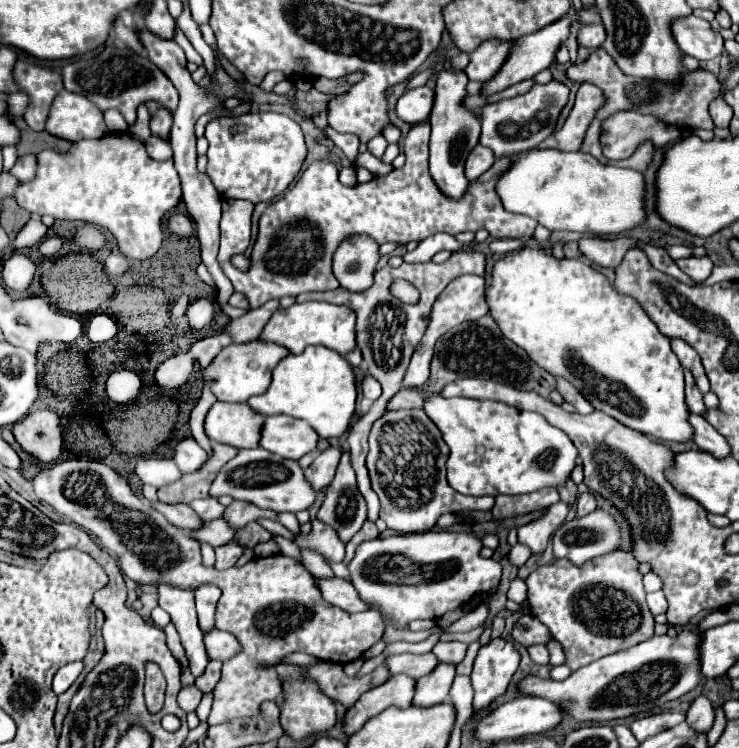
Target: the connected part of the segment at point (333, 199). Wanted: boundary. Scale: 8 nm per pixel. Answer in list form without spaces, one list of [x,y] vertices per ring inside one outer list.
[[[417,124],[411,128],[409,132],[411,136],[405,138],[405,156],[407,162],[405,166],[389,172],[387,176],[381,178],[373,178],[371,182],[365,184],[357,184],[353,188],[347,188],[339,182],[337,178],[337,166],[333,160],[325,158],[325,160],[315,160],[313,164],[307,166],[307,170],[303,172],[303,176],[297,180],[297,184],[285,192],[285,198],[277,200],[275,204],[269,204],[267,210],[263,212],[261,220],[259,220],[259,234],[251,252],[251,266],[247,272],[235,268],[232,263],[227,266],[225,262],[221,262],[221,268],[224,274],[229,278],[235,292],[241,292],[247,296],[251,308],[259,308],[269,300],[277,300],[283,296],[299,296],[303,292],[325,292],[325,290],[335,290],[339,288],[337,278],[331,272],[331,262],[333,262],[333,254],[339,248],[339,244],[353,234],[367,234],[371,236],[377,244],[385,244],[385,242],[395,242],[399,246],[411,242],[411,240],[425,240],[437,232],[447,232],[451,236],[471,230],[477,232],[479,228],[485,228],[491,238],[531,238],[537,222],[529,216],[523,214],[511,214],[503,208],[499,196],[495,194],[495,182],[499,180],[501,172],[507,170],[507,164],[511,164],[509,158],[497,158],[495,164],[483,174],[479,176],[475,182],[471,182],[471,192],[467,192],[459,202],[443,196],[437,188],[437,184],[433,182],[433,178],[429,176],[427,170],[427,160],[429,160],[429,124]]]

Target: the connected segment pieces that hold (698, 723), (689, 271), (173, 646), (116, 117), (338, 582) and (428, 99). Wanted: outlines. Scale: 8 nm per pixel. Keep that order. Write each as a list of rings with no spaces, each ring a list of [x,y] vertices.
[[[697,696],[687,708],[687,724],[697,732],[707,732],[713,726],[715,710],[705,696]]]
[[[695,256],[681,258],[681,260],[677,260],[677,266],[687,276],[691,276],[691,280],[697,282],[697,284],[705,282],[711,276],[711,270],[713,270],[713,262],[707,256],[703,256],[703,258],[695,258]]]
[[[169,622],[165,628],[165,634],[167,634],[167,646],[169,646],[169,650],[171,650],[171,654],[179,660],[179,664],[181,664],[181,668],[187,668],[187,658],[185,658],[185,650],[183,650],[183,646],[181,646],[181,642],[179,642],[179,634],[177,634],[177,628],[175,628],[175,624],[173,622]]]
[[[109,109],[103,114],[109,132],[117,133],[125,132],[128,130],[128,124],[118,110]]]
[[[319,578],[319,590],[323,594],[323,598],[333,604],[333,606],[339,606],[347,612],[361,612],[361,610],[367,610],[367,606],[359,600],[353,584],[345,578]]]
[[[427,86],[407,90],[395,104],[395,112],[401,120],[409,124],[417,124],[429,118],[433,106],[433,90]]]

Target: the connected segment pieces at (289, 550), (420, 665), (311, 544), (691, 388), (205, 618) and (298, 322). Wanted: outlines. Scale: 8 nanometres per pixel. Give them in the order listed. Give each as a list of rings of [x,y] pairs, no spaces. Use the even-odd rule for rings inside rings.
[[[273,536],[271,538],[277,546],[279,546],[279,550],[281,550],[281,554],[285,554],[285,556],[291,556],[291,558],[295,558],[295,560],[299,560],[299,548],[293,544],[293,542],[289,542],[289,540],[285,540],[285,538],[281,538],[281,536]]]
[[[429,652],[429,654],[395,654],[395,656],[387,656],[387,666],[391,670],[391,674],[407,674],[411,678],[419,678],[425,676],[427,672],[431,672],[435,666],[439,664],[439,660]]]
[[[313,520],[313,532],[301,538],[301,546],[319,552],[329,562],[341,562],[345,556],[345,544],[339,540],[335,528],[323,524],[321,520]]]
[[[685,368],[685,396],[689,400],[689,410],[693,414],[703,414],[705,412],[705,404],[703,404],[703,394],[699,392],[699,388],[695,386],[695,380],[693,380],[693,374]]]
[[[202,584],[194,592],[195,606],[199,614],[199,628],[203,632],[213,630],[213,614],[215,614],[217,600],[221,590],[213,584]]]
[[[303,302],[291,308],[277,310],[259,334],[261,342],[273,342],[287,348],[291,354],[301,354],[307,346],[325,346],[341,356],[351,352],[355,344],[355,314],[347,306],[335,306],[329,302]]]

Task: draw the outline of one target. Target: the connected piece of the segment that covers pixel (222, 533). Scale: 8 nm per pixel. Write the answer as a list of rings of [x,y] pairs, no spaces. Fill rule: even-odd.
[[[223,518],[205,522],[199,530],[187,532],[191,538],[199,540],[199,542],[207,542],[211,546],[221,546],[225,542],[229,542],[229,524]]]

